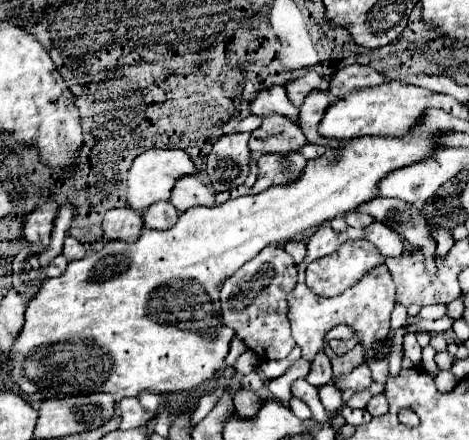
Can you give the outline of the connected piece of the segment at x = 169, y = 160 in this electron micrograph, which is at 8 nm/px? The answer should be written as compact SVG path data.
M149 149L143 155L139 155L129 169L129 175L127 175L129 205L137 211L145 211L155 201L169 201L175 181L179 177L195 175L195 173L197 173L197 169L185 151L181 151L181 149Z

